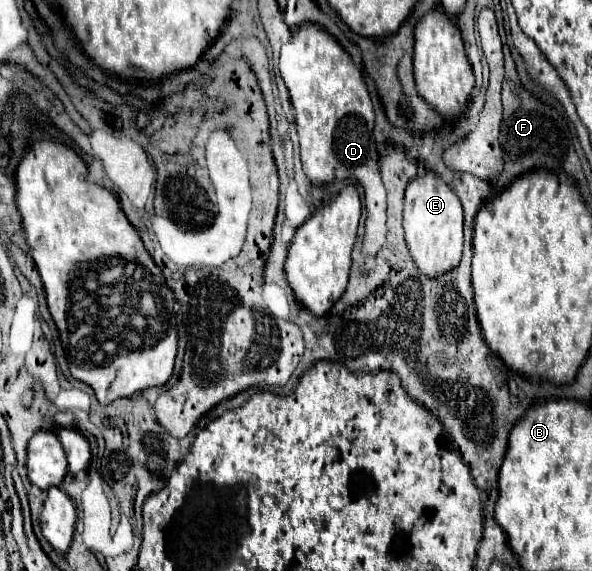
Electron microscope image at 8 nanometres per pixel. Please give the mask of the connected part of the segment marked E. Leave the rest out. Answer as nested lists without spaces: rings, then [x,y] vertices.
[[[429,170],[417,176],[405,190],[403,232],[413,264],[427,278],[439,278],[459,266],[463,250],[463,206],[457,194]]]

